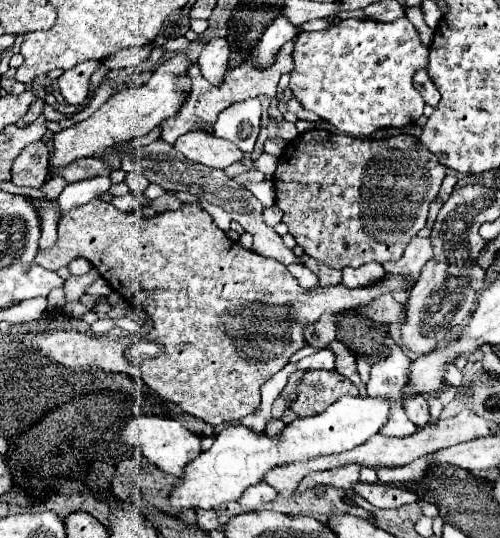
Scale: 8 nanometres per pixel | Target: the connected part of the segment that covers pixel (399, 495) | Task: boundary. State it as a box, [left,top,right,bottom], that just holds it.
[353,484,419,508]

